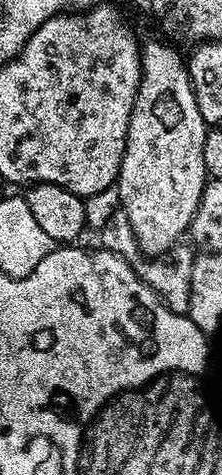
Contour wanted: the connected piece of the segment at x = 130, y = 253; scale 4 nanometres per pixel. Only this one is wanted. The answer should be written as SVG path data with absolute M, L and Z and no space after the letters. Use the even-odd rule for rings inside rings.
M119 207L113 209L114 211L105 219L100 229L101 248L126 259L139 277L159 294L168 309L174 311L175 314L186 315L189 309L190 278L193 275L193 263L196 258L193 248L187 244L184 246L184 243L177 243L157 258L145 255L138 247L137 240L134 239L133 228L130 226L124 209Z

